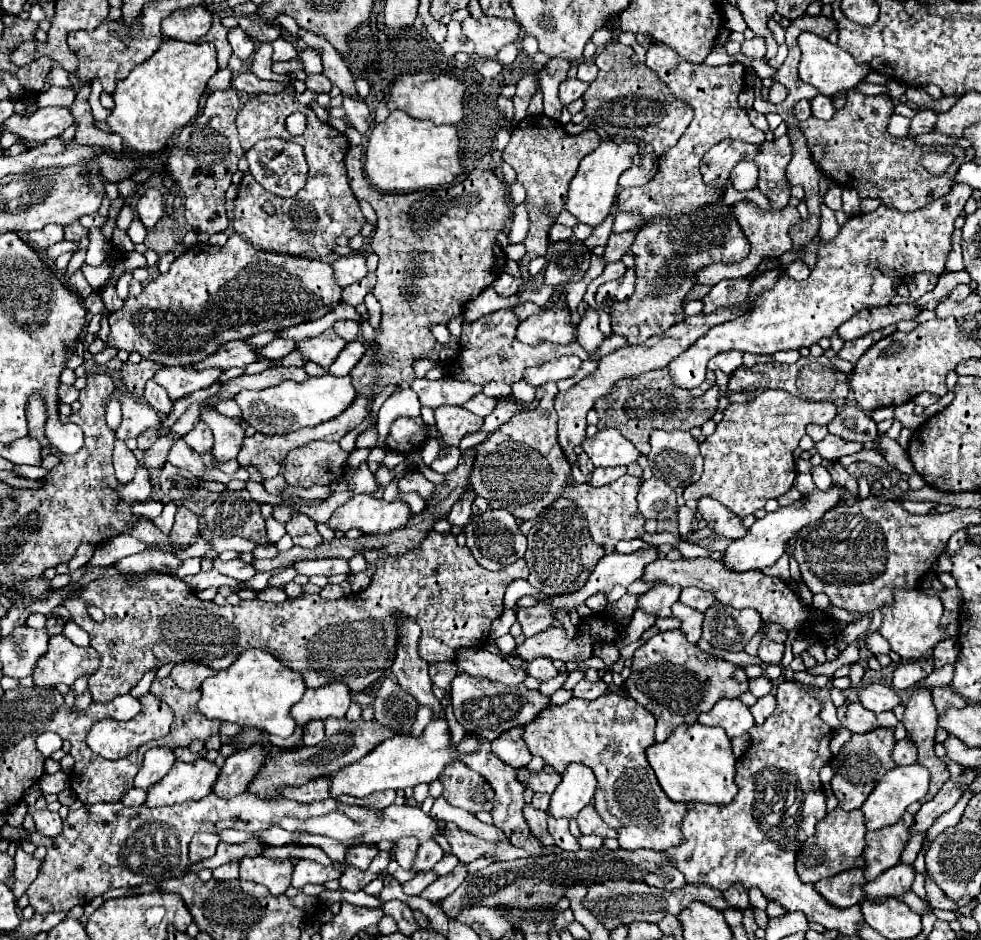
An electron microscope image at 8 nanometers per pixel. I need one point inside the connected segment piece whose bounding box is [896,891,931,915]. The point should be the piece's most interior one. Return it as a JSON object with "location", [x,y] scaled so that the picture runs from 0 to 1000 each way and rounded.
{"location":[928,955]}

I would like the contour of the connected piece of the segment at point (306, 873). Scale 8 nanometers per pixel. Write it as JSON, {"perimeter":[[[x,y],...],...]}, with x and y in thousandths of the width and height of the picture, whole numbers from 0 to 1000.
{"perimeter":[[[305,915],[301,919],[301,926],[299,926],[297,943],[309,945],[311,940],[329,940],[329,938],[346,934],[346,932],[348,932],[346,921],[339,921],[339,919],[329,921],[329,919],[317,917],[317,915]]]}

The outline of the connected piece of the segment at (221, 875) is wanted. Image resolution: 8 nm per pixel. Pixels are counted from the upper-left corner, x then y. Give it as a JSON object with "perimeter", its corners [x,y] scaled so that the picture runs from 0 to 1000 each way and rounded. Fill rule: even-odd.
{"perimeter":[[[238,915],[238,917],[231,917],[223,923],[219,923],[217,932],[219,932],[219,936],[238,936],[238,934],[242,934],[244,932],[244,917]]]}

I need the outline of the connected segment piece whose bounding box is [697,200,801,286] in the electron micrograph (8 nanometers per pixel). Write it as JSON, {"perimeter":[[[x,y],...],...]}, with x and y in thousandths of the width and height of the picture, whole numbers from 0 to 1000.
{"perimeter":[[[757,213],[757,215],[751,215],[747,219],[747,226],[766,260],[766,268],[751,281],[725,281],[723,285],[717,285],[713,291],[710,291],[710,300],[713,302],[721,302],[721,304],[729,304],[731,300],[739,298],[739,296],[759,296],[764,294],[766,289],[772,287],[772,283],[780,277],[780,274],[792,274],[800,268],[806,266],[806,255],[802,251],[804,247],[804,240],[810,238],[817,230],[812,226],[812,221],[808,219],[800,219],[798,223],[794,226],[782,226],[782,223],[776,223],[772,217],[764,215],[764,213]]]}

